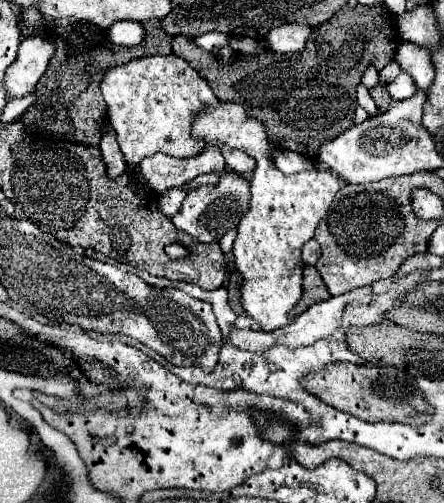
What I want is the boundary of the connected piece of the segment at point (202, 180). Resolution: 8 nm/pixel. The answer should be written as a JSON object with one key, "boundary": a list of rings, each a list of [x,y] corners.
{"boundary":[[[211,172],[211,174],[201,174],[201,176],[197,176],[195,180],[191,180],[191,182],[187,182],[183,185],[183,188],[186,190],[191,190],[191,188],[197,188],[197,186],[201,186],[201,184],[215,184],[217,180],[219,180],[219,176],[221,176],[221,172]]]}

